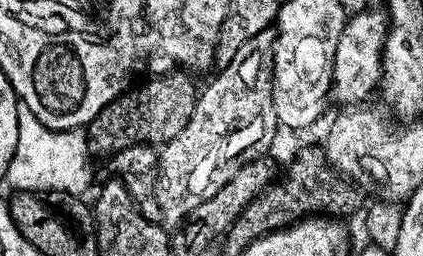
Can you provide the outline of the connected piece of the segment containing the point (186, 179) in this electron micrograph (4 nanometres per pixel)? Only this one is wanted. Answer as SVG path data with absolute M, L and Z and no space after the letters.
M272 29L259 32L239 52L231 64L220 67L217 75L197 96L195 112L187 120L187 128L175 140L160 147L157 160L157 199L161 222L177 228L203 200L211 200L239 168L246 162L268 155L269 145L277 138L279 123L273 99L273 43Z

